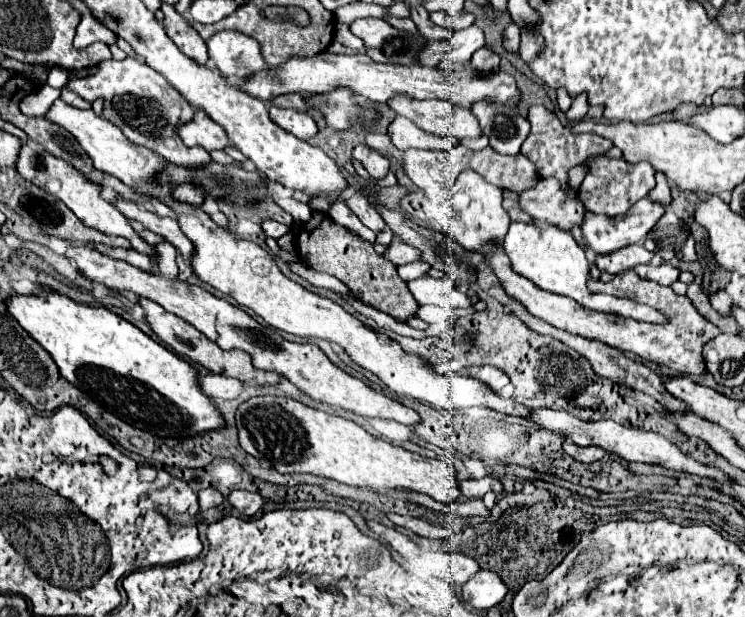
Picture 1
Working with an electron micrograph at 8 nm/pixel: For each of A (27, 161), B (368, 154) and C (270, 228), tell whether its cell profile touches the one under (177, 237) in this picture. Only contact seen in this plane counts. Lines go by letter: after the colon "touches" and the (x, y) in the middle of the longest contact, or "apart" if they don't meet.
A: touches (122, 212)
B: apart
C: apart

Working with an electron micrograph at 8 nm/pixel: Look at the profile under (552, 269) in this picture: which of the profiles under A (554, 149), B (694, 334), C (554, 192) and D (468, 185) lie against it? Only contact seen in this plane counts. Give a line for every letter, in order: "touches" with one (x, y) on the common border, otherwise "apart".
A: apart
B: touches (593, 292)
C: touches (552, 224)
D: touches (505, 235)

